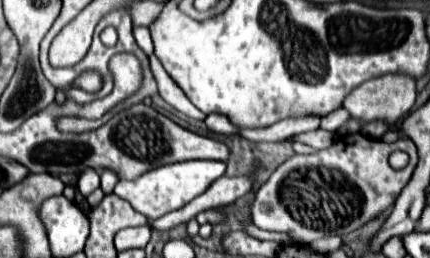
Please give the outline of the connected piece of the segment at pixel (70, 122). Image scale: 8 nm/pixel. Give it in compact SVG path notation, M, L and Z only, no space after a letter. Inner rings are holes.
M59 117L57 129L59 131L89 131L89 129L97 129L97 121L89 121L81 117Z

